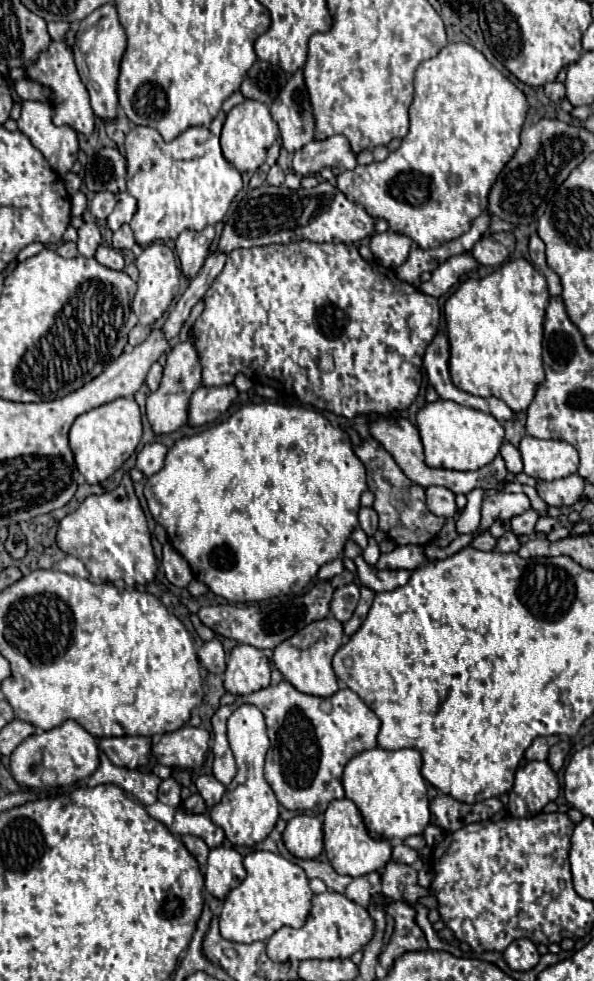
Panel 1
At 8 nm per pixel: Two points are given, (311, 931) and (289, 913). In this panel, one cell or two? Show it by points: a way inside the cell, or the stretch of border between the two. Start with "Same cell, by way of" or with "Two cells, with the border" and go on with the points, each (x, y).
Two cells, with the border (266, 942), (270, 939), (270, 936), (273, 936), (284, 926), (298, 929), (306, 924), (306, 920), (310, 915), (313, 894)

